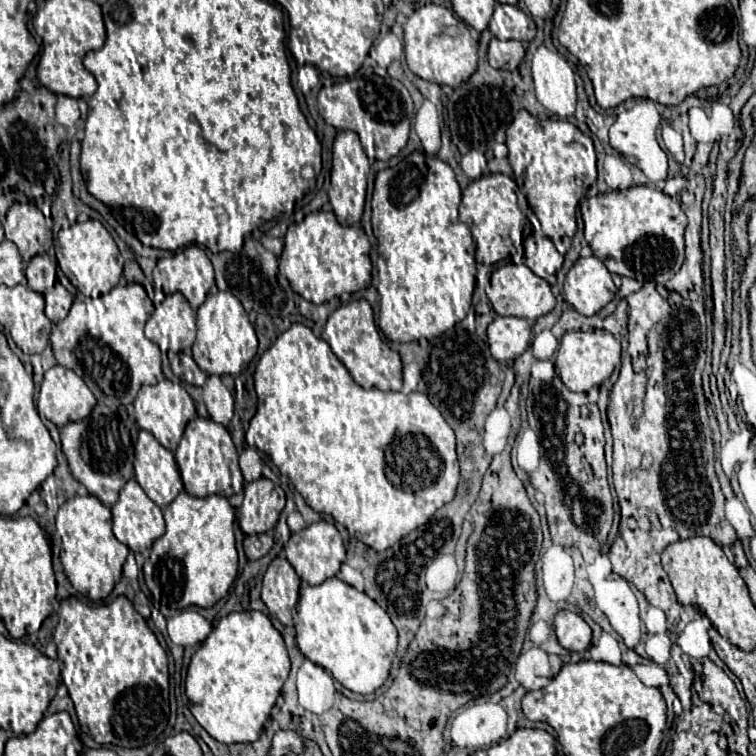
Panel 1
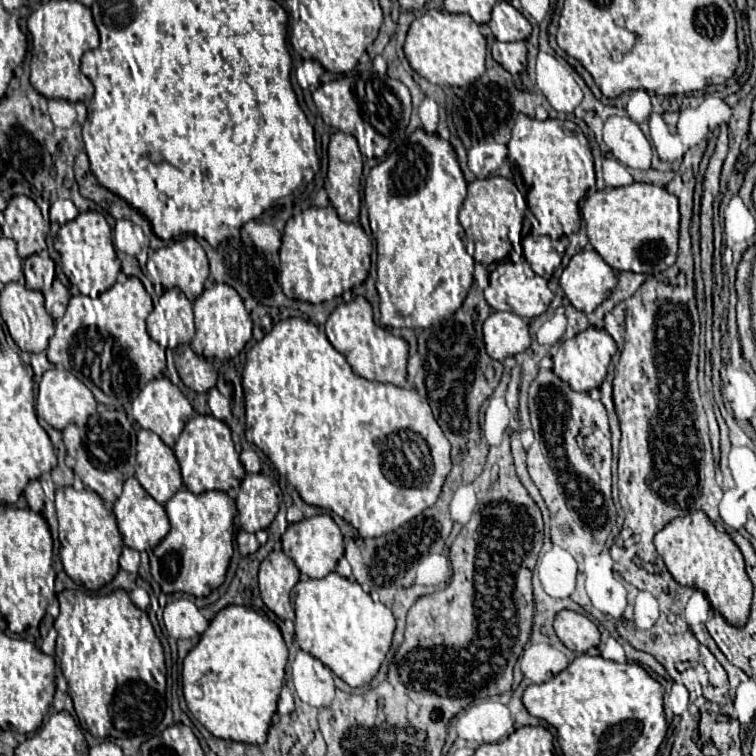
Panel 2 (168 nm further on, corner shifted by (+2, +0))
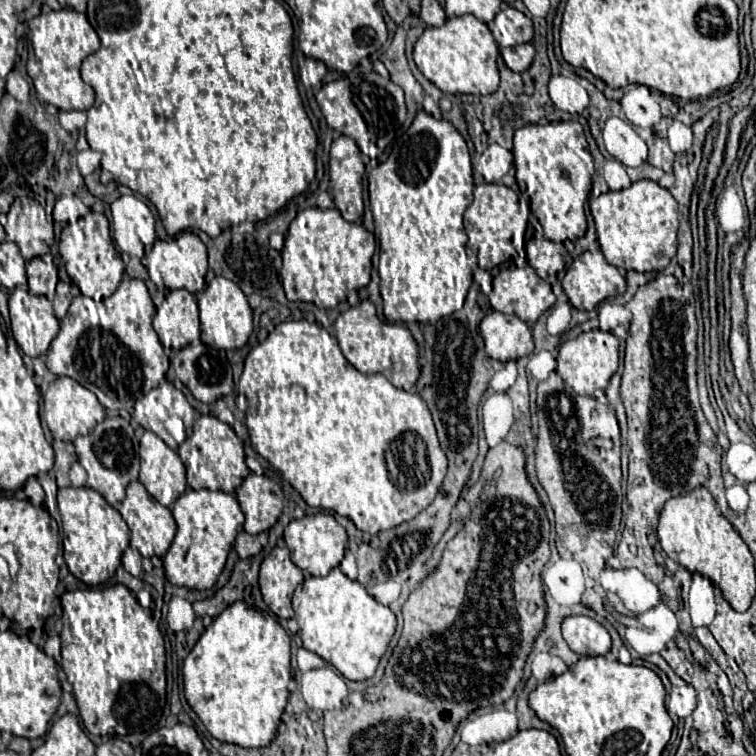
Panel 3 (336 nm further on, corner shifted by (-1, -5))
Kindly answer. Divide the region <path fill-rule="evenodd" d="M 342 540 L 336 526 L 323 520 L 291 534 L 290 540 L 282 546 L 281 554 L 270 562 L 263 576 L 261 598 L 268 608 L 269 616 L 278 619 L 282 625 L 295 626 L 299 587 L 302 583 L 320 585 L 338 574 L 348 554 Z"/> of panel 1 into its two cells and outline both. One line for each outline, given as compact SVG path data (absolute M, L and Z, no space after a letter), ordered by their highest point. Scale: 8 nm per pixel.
M320 520L297 533L292 533L290 540L282 546L281 555L288 559L302 583L312 586L320 585L326 579L335 577L340 571L340 566L348 554L342 540L338 529L332 522Z
M278 555L264 573L261 598L272 616L285 626L295 626L301 580L288 559Z

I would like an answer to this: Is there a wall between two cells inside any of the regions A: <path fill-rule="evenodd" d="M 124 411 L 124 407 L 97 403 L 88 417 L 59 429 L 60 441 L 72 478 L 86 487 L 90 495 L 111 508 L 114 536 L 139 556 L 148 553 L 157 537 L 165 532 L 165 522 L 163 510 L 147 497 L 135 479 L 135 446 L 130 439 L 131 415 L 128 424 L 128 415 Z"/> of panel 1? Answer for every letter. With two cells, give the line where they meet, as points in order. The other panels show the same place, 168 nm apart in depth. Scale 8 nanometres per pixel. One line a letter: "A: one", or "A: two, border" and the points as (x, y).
A: two, border (134, 478), (130, 478), (121, 487), (117, 500), (110, 507)

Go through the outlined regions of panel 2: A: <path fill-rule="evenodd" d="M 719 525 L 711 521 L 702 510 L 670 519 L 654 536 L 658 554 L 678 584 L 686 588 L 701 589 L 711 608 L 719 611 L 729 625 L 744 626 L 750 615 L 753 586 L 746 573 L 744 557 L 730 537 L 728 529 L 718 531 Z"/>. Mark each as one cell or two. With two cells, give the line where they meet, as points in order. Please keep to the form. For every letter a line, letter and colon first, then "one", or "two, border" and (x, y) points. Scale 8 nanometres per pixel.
A: one

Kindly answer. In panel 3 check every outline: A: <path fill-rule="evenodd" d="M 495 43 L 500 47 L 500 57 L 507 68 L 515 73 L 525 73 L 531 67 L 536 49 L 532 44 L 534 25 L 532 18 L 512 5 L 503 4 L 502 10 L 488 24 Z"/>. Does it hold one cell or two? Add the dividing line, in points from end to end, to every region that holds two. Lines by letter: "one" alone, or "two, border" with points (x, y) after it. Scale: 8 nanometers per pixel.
A: two, border (531, 43), (523, 42), (500, 47)

